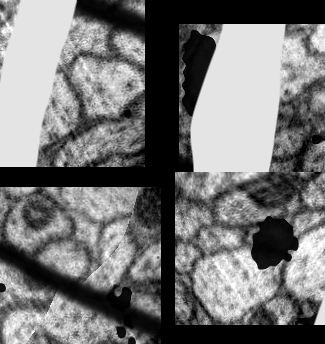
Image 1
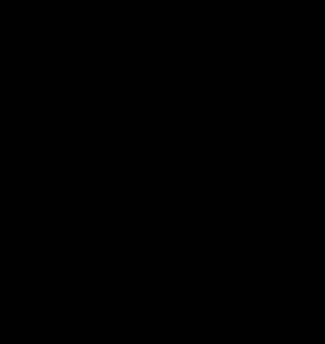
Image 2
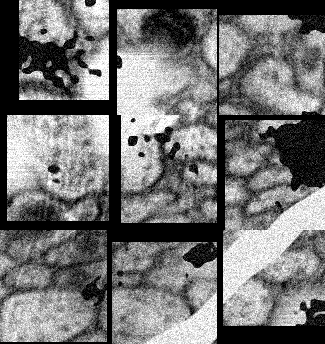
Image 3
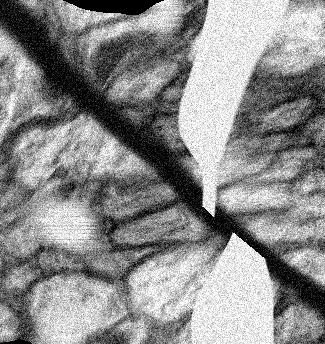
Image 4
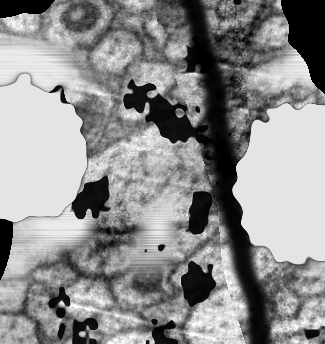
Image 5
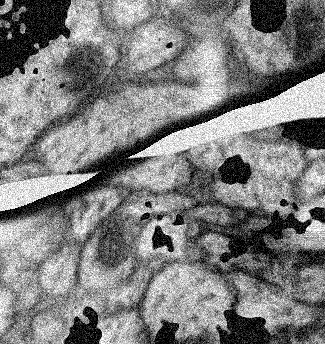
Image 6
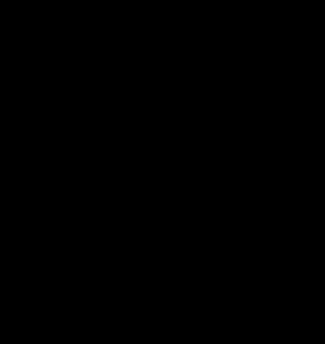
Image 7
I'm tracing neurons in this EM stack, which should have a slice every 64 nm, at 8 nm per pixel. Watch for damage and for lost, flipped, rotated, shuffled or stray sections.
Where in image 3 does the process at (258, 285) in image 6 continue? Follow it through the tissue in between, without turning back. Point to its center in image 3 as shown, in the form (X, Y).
(244, 302)

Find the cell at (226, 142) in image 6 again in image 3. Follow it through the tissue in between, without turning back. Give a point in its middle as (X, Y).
(184, 143)

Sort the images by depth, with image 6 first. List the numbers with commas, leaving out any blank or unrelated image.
6, 5, 4, 1, 3

